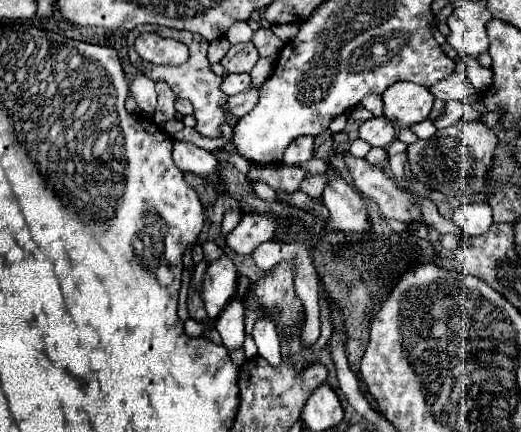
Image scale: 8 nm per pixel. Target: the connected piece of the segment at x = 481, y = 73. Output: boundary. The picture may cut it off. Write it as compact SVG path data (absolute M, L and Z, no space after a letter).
M465 59L465 69L467 69L469 81L473 83L473 87L479 93L483 93L483 91L487 91L491 87L491 83L493 83L493 71L481 67L477 59Z

